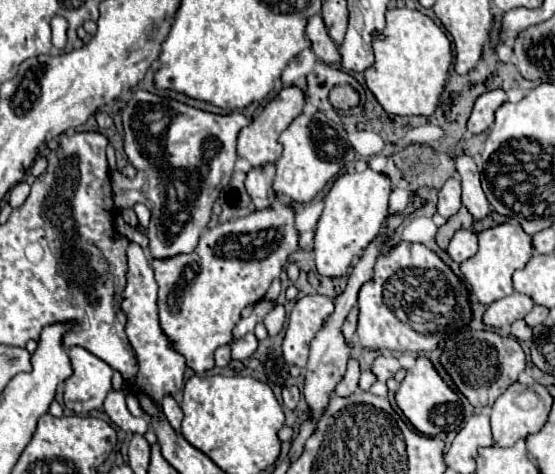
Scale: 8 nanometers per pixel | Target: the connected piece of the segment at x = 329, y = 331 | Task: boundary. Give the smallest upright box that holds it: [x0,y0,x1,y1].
[303,242,379,416]

